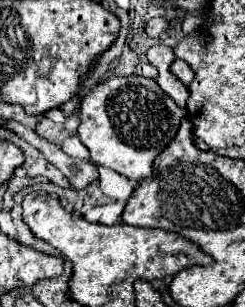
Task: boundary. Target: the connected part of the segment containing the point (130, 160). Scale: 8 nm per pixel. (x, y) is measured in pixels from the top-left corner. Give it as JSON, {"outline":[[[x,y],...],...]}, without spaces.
{"outline":[[[140,75],[110,77],[100,83],[82,99],[80,113],[82,123],[78,127],[78,137],[88,147],[92,163],[110,167],[134,181],[152,175],[156,155],[160,155],[176,137],[180,119],[186,115],[184,109],[160,91],[154,79]]]}

